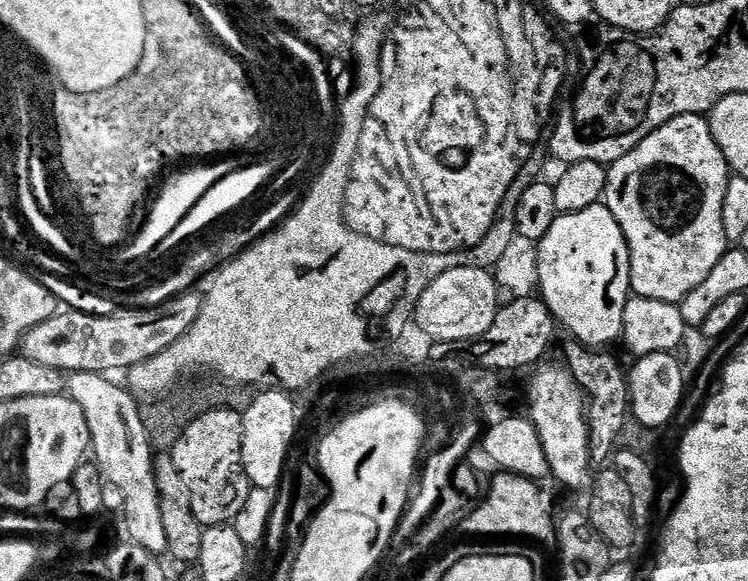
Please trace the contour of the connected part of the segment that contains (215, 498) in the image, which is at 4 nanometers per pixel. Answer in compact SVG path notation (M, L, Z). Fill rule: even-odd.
M230 409L210 411L187 426L170 450L192 497L194 516L204 528L229 525L235 521L251 492L252 487L241 462L241 418L241 413Z

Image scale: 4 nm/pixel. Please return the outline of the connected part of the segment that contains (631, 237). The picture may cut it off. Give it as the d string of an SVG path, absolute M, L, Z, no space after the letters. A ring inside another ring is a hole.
M694 114L674 117L666 126L638 142L630 154L610 165L603 203L607 204L610 214L614 214L618 226L622 226L628 243L632 296L679 305L686 294L718 266L730 248L726 230L722 230L722 198L726 198L729 175L728 163L722 150L718 150L718 142L714 142L707 119Z

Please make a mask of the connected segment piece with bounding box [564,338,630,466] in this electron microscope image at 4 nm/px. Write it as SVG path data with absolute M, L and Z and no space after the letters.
M575 338L565 339L564 356L566 367L572 376L578 382L581 392L586 397L586 411L588 413L588 438L590 454L592 455L593 465L600 466L605 463L604 459L613 451L612 443L620 436L620 431L624 428L624 423L630 420L630 401L628 399L628 378L625 369L620 369L620 364L611 356L608 350L593 350L591 347L585 346Z

